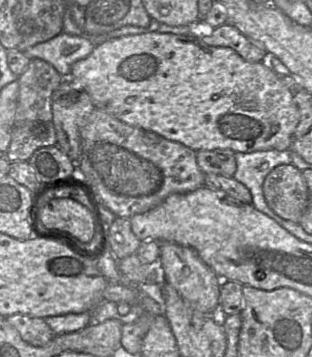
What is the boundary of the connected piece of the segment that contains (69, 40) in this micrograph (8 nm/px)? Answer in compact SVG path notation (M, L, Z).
M61 32L54 38L36 44L23 53L31 59L41 59L52 65L64 78L69 77L72 65L87 57L95 46L84 36Z

